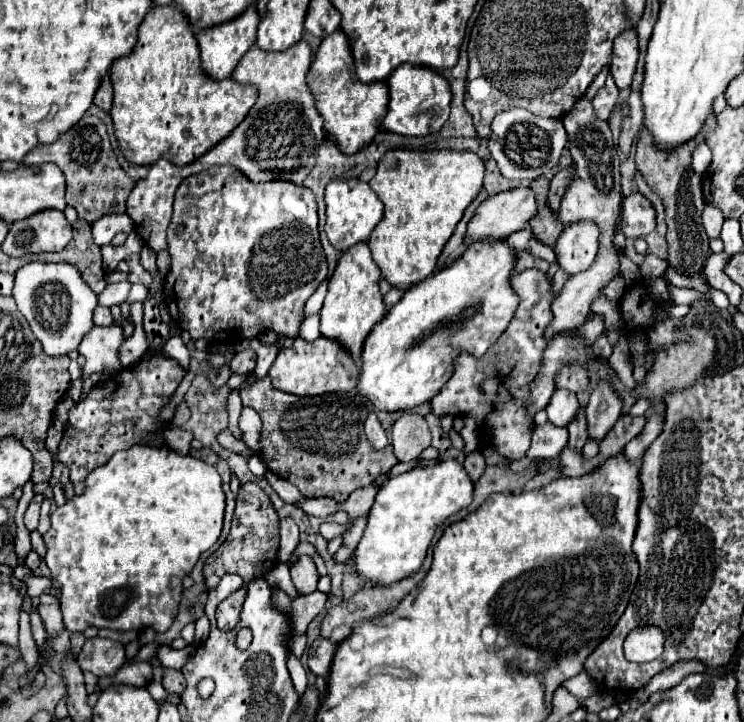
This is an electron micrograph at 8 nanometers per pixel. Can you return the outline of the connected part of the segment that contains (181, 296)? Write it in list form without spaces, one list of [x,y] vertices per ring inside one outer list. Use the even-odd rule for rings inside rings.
[[[232,166],[208,168],[206,172],[200,172],[198,176],[190,176],[180,184],[180,188],[176,192],[176,200],[174,200],[174,216],[168,226],[168,252],[170,252],[172,260],[170,260],[170,272],[164,282],[164,298],[166,298],[166,306],[170,310],[170,316],[180,324],[182,330],[190,332],[192,340],[204,338],[212,344],[250,340],[250,338],[256,338],[262,330],[272,330],[278,336],[296,338],[300,332],[300,324],[304,320],[306,300],[316,292],[316,288],[328,276],[326,256],[324,256],[324,250],[322,250],[320,238],[318,238],[318,216],[316,216],[314,194],[308,188],[296,186],[292,182],[282,182],[282,180],[254,184],[248,178],[242,178],[242,174],[238,170],[232,170]],[[180,224],[184,224],[182,232],[178,232]]]

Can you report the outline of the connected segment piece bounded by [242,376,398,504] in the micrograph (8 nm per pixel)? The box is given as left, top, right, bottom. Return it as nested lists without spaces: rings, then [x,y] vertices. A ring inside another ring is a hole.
[[[266,376],[242,388],[242,404],[254,408],[262,418],[260,456],[268,470],[290,478],[306,498],[328,496],[342,504],[356,488],[370,486],[380,474],[398,464],[390,444],[384,450],[370,446],[364,434],[366,402],[356,390],[350,394],[294,396],[272,388]]]

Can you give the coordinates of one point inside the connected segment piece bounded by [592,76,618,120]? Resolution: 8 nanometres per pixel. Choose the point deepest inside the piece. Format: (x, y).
(605, 98)

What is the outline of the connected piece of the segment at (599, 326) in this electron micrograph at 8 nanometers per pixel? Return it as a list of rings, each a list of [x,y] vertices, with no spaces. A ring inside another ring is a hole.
[[[592,314],[579,329],[587,345],[592,345],[604,330],[604,320],[599,314]]]

